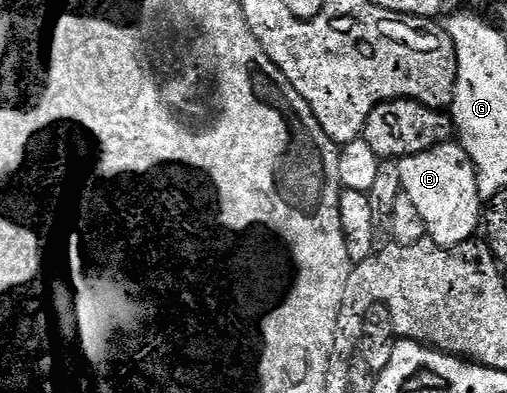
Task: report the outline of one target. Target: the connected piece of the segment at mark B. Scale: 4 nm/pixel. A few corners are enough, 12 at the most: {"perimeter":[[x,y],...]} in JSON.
{"perimeter":[[459,141],[399,159],[402,192],[439,246],[482,226]]}

